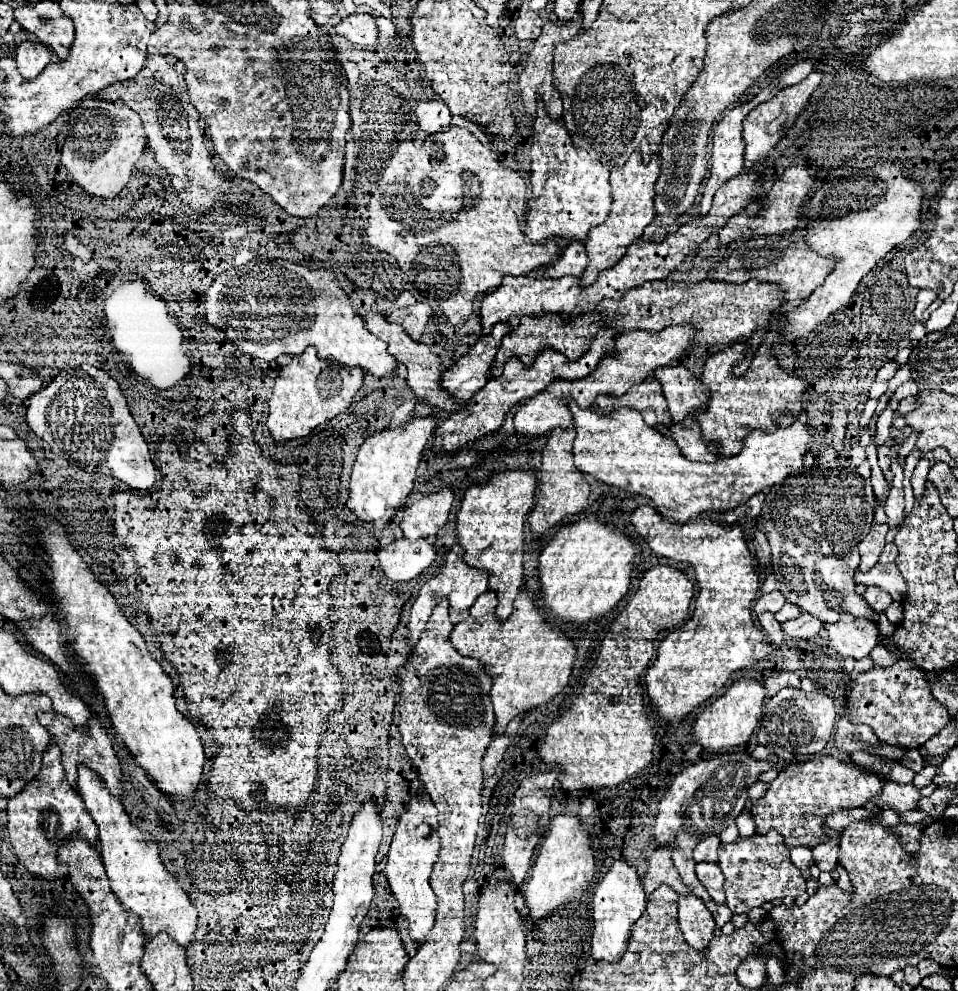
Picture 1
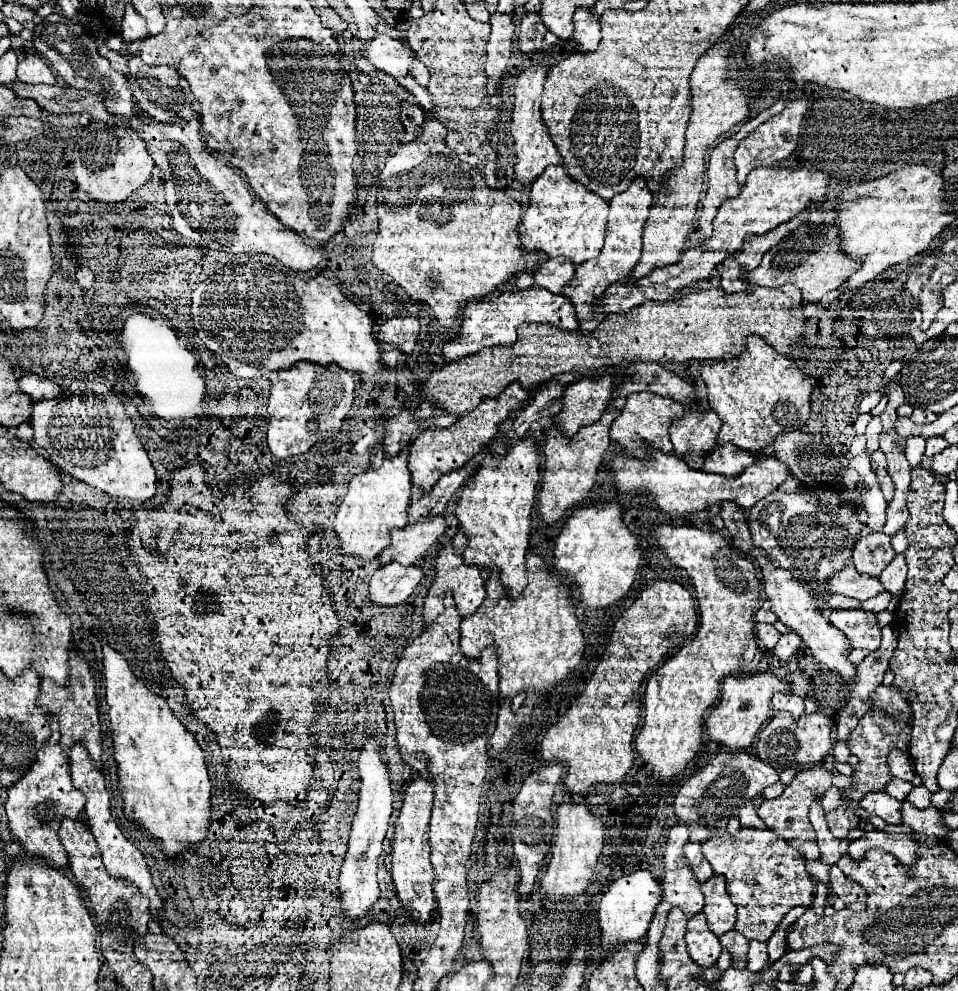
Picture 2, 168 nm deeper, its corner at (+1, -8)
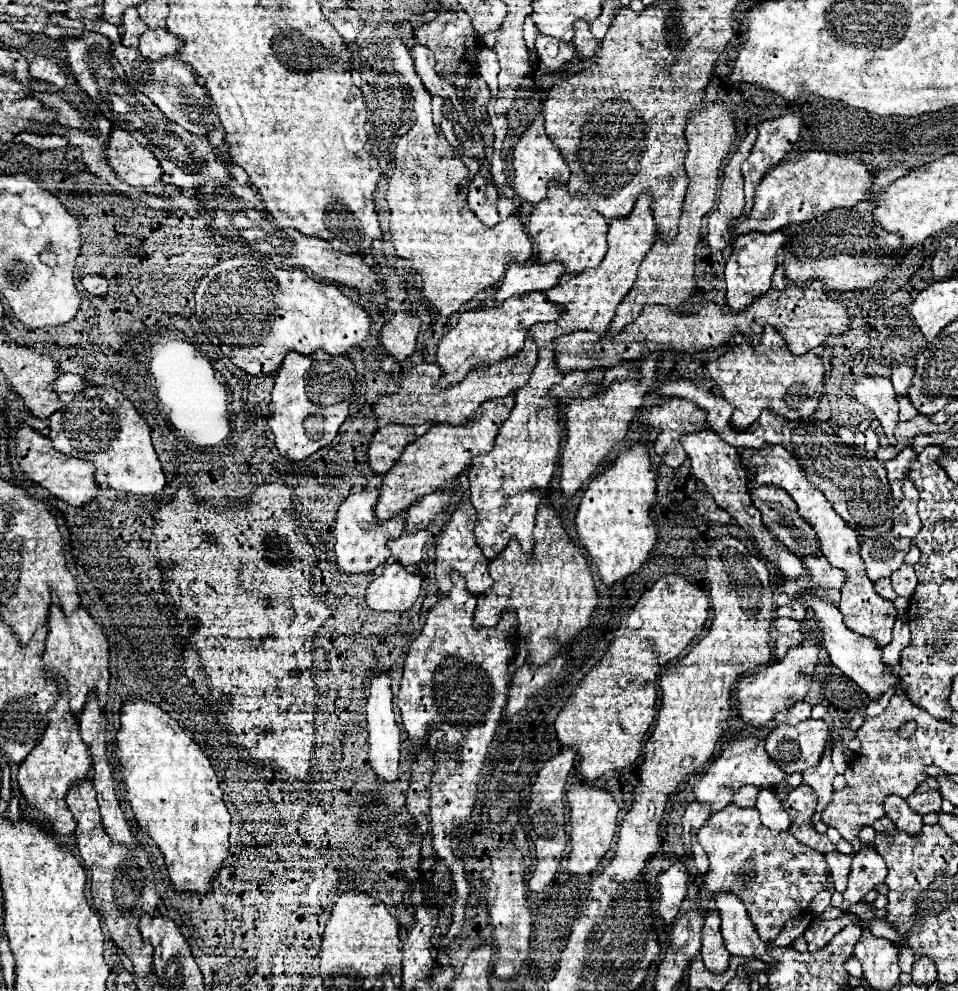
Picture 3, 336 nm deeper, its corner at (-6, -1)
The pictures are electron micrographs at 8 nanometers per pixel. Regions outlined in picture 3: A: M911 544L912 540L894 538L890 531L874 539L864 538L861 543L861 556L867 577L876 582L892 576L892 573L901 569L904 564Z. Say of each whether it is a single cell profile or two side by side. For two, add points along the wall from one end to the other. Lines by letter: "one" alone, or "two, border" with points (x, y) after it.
A: one

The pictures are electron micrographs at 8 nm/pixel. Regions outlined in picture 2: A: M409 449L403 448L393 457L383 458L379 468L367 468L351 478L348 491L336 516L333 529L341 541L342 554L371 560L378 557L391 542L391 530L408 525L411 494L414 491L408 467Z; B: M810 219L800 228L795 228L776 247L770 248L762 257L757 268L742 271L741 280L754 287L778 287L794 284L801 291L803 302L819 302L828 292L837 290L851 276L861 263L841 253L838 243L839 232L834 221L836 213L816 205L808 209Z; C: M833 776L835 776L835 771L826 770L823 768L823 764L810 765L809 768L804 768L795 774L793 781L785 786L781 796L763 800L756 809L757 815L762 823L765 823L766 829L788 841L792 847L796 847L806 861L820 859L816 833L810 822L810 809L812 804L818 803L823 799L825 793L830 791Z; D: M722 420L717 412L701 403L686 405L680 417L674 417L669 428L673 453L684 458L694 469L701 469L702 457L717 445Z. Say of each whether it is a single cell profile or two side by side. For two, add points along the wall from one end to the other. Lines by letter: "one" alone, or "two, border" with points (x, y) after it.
A: one
B: one
C: one
D: one

